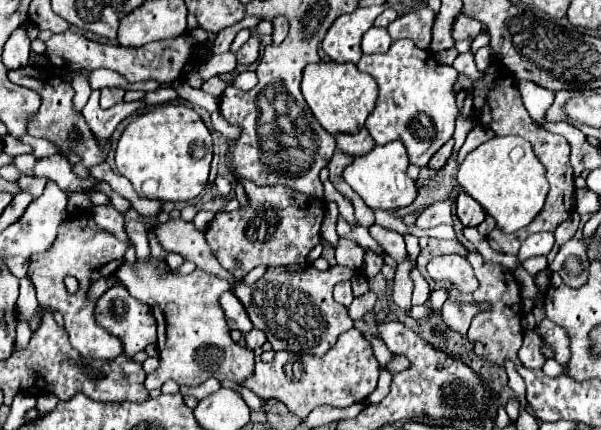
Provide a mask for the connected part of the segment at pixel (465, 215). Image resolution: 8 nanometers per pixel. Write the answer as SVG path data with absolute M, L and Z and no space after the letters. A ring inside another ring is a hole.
M459 193L459 197L457 197L457 211L455 213L457 213L457 217L461 219L461 223L465 227L477 227L485 219L483 207L467 193Z

